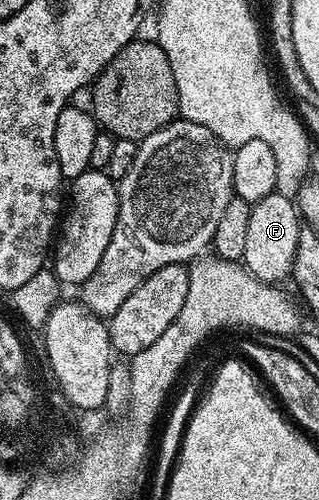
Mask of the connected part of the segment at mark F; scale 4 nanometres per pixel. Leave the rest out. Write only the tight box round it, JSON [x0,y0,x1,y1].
[243,192,302,285]

